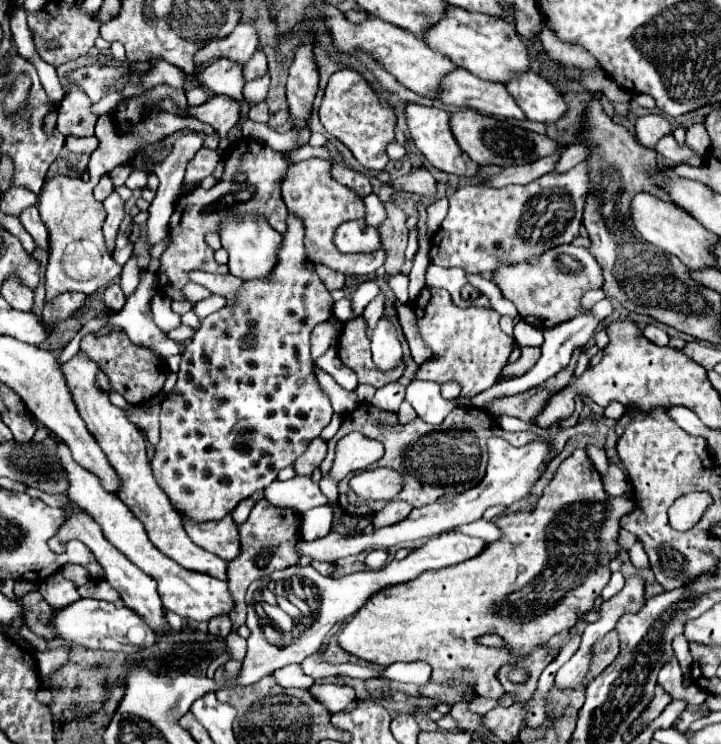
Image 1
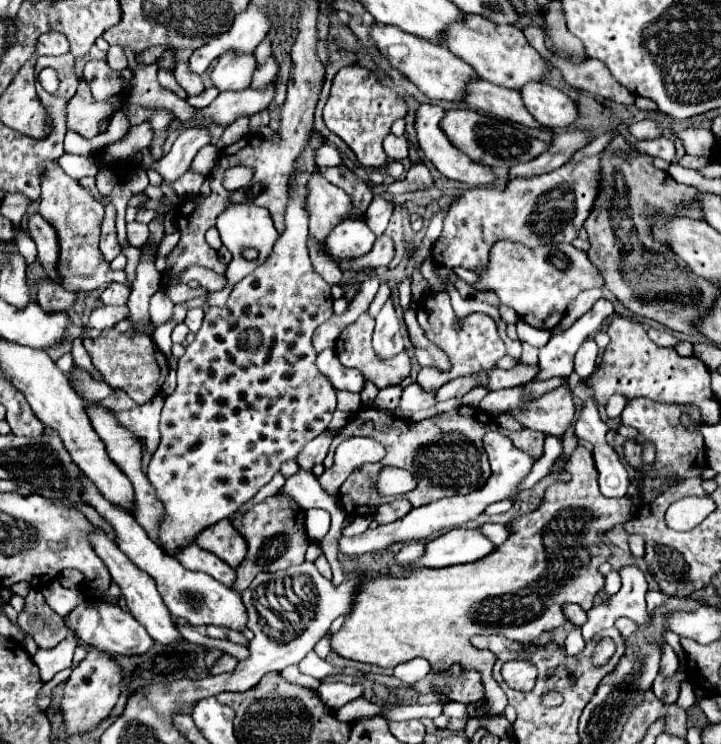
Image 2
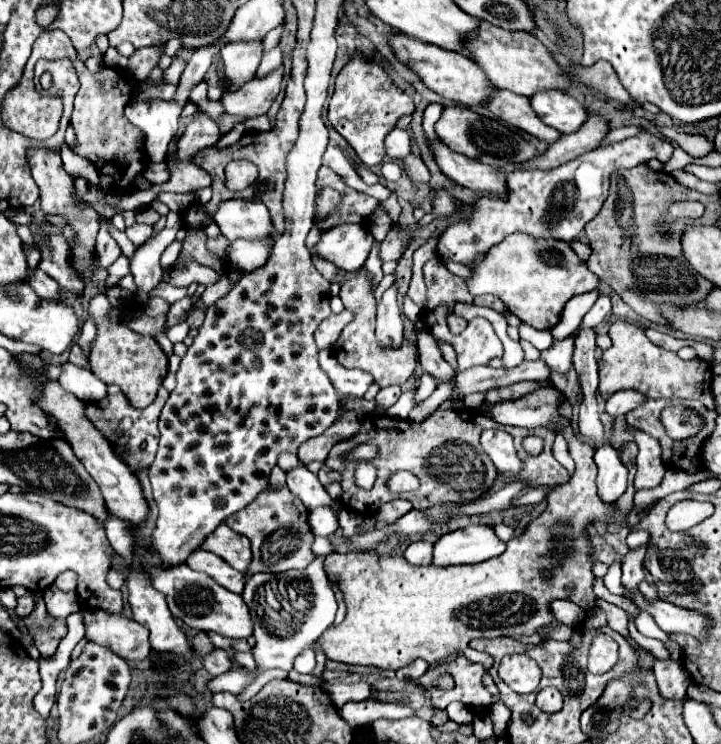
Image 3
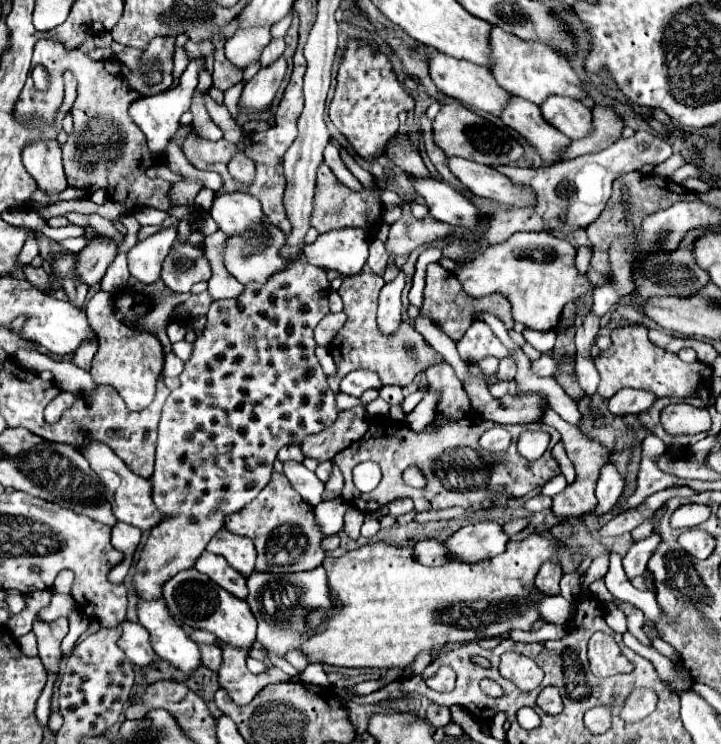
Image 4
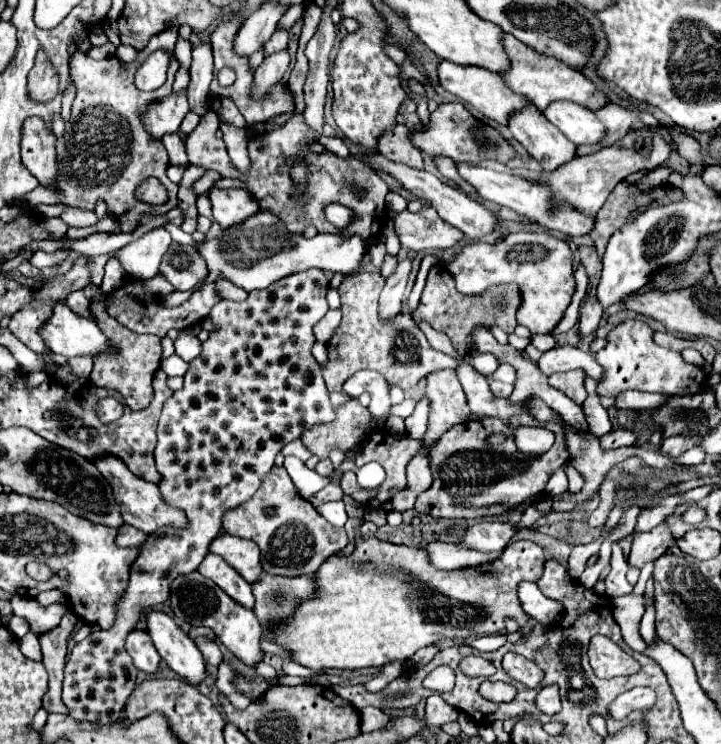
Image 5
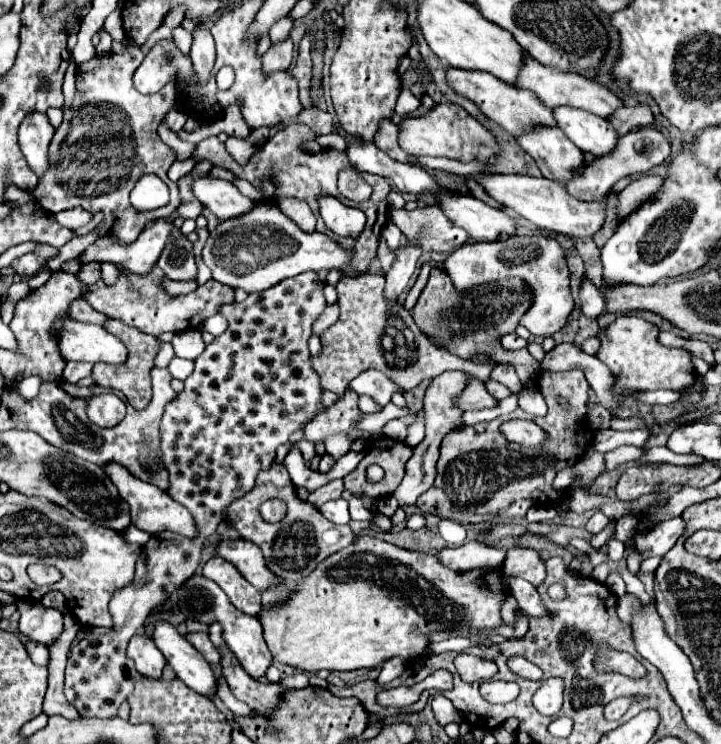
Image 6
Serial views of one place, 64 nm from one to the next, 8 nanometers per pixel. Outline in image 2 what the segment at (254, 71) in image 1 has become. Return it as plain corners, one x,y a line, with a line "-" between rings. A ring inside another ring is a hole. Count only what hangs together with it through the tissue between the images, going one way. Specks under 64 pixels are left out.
266,38
266,40
264,40
264,42
260,42
260,46
254,50
256,64
258,64
258,66
262,66
262,64
270,58
270,54
272,54
272,50
270,50
270,40

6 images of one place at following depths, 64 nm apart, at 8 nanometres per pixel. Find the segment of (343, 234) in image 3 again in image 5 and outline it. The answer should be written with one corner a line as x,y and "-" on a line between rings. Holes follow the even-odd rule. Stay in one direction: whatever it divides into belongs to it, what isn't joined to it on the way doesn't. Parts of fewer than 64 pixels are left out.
258,212
246,222
230,228
220,238
208,240
200,246
200,254
206,258
210,274
208,280
214,282
218,276
228,278
246,292
270,286
292,272
320,268
330,272
340,272
344,276
358,272
360,262
366,254
366,242
362,236
342,236
342,234
316,234
306,240
302,234
288,234
286,226
270,212

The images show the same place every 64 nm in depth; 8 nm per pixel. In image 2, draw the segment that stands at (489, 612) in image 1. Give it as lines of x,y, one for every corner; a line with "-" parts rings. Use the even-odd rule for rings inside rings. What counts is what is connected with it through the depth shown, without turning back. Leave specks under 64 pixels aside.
578,446
568,458
564,470
570,474
570,480
554,482
546,490
538,510
514,518
508,526
506,542
500,544
496,552
484,556
484,560
448,568
418,568
406,578
378,576
376,580
364,584
348,620
330,638
332,650
344,658
380,668
394,668
402,664
402,660
426,658
434,674
448,672
452,666
458,666
460,670
476,670
482,676
484,698
490,704
488,714
502,714
506,700
502,696
500,684
492,678
496,654
474,648
470,638
474,634
500,634
508,640
528,646
542,634
552,632
568,622
566,614
562,612
564,604
578,604
582,610
590,610
594,596
600,588
604,588
604,574
598,568
612,554
610,548
602,542
602,536
606,536
616,524
630,520
634,514
634,500
630,496
602,496
598,488
598,472
588,448

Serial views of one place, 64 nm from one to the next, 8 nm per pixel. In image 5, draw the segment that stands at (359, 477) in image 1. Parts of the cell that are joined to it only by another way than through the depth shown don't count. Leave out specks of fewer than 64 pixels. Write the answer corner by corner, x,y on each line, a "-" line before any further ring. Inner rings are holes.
424,452
416,454
408,468
406,468
406,478
408,478
408,488
412,488
412,492
422,492
426,488
430,488
432,484
432,474
428,468
428,456

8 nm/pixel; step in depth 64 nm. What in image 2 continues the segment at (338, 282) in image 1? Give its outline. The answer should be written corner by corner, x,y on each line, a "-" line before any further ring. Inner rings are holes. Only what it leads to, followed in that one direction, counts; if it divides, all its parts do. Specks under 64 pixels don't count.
310,238
308,240
308,250
310,250
310,258
312,258
312,264
314,264
314,270
330,284
330,286
336,286
342,282
342,270
336,268
316,246
316,242

